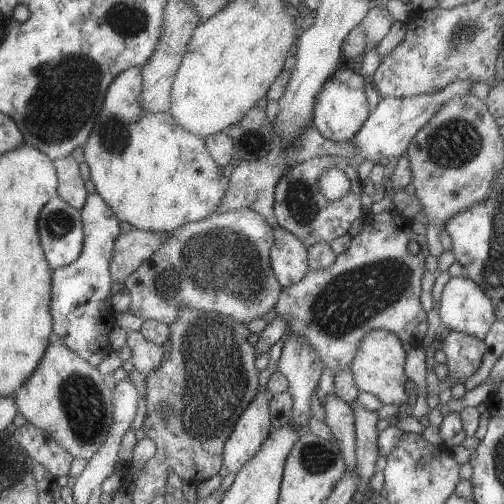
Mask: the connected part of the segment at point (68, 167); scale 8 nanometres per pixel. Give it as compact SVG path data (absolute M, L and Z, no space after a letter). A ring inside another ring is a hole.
M68 155L54 159L53 163L59 182L57 194L80 211L89 193L84 187L85 181L82 179L78 162L74 156Z

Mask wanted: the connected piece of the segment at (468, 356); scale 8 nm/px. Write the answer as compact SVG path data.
M450 330L442 350L447 356L448 375L453 376L453 382L446 386L452 388L457 383L464 384L465 380L478 370L486 345L477 336Z

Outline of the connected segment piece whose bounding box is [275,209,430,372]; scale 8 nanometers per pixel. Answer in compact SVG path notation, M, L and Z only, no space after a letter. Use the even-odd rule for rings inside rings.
M393 209L370 213L362 232L356 238L352 237L350 250L338 252L333 263L325 269L310 269L300 282L282 288L275 310L289 320L283 340L288 335L302 335L319 354L325 368L336 372L349 368L362 337L374 329L392 331L406 347L423 346L422 340L428 332L428 315L420 300L421 282L427 271L426 257L430 252L426 237L413 232L411 225L412 219ZM410 241L416 241L422 247L416 256L408 252L407 244Z

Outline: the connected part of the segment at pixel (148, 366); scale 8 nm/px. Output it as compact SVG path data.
M140 331L127 333L127 344L132 351L132 362L135 369L145 377L162 362L164 347L146 340Z

